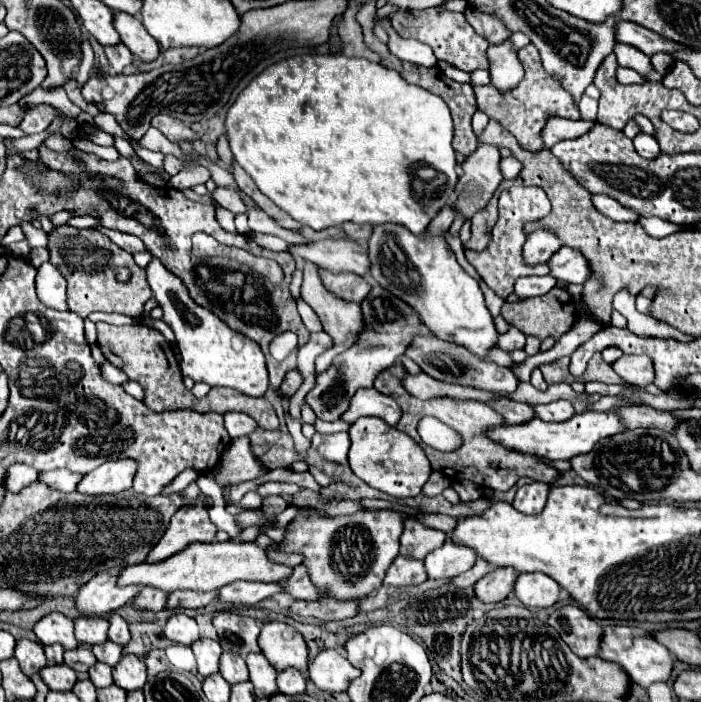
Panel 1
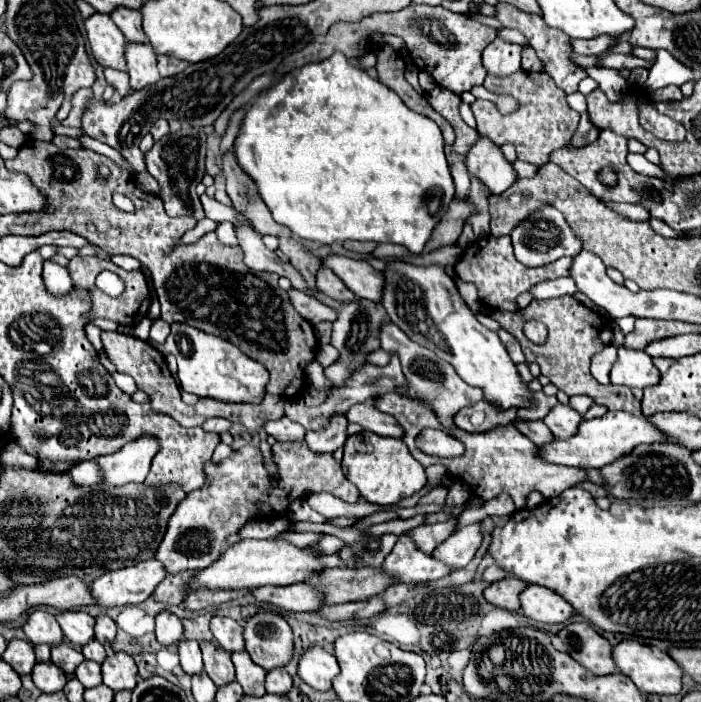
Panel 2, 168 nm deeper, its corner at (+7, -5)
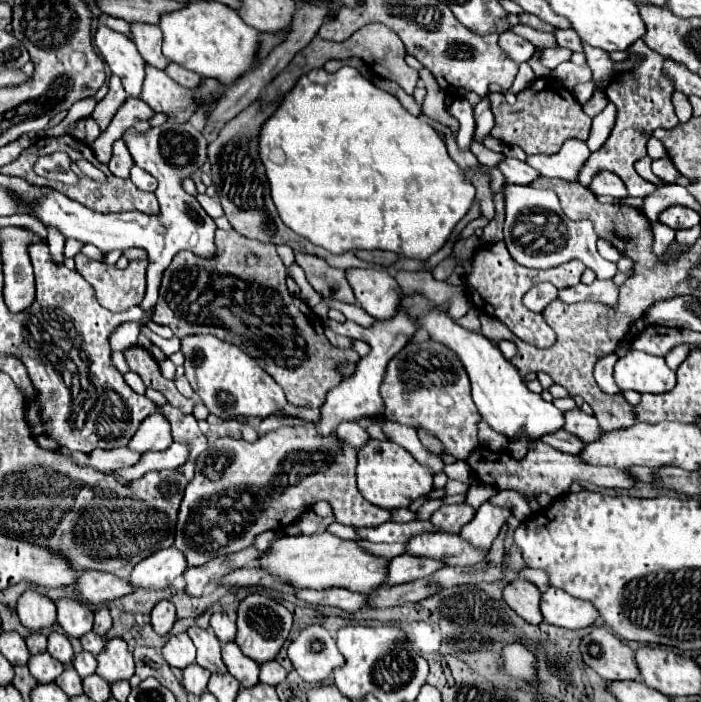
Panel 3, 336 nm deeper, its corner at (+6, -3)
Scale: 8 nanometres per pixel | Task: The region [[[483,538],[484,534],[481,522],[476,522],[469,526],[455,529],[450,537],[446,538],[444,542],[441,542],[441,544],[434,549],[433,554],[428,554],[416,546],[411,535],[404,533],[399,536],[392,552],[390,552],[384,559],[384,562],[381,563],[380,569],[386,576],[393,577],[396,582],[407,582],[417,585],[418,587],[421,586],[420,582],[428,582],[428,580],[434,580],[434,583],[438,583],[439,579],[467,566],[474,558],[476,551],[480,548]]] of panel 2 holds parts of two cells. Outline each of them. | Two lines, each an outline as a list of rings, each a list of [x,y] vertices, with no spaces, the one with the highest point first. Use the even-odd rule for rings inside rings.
[[[481,522],[455,529],[450,537],[434,549],[432,557],[450,566],[453,571],[458,571],[471,562],[483,538]]]
[[[408,533],[399,536],[380,569],[396,582],[407,582],[418,587],[421,586],[420,582],[428,580],[438,583],[439,579],[453,572],[453,568],[433,558],[432,554],[420,550]]]

